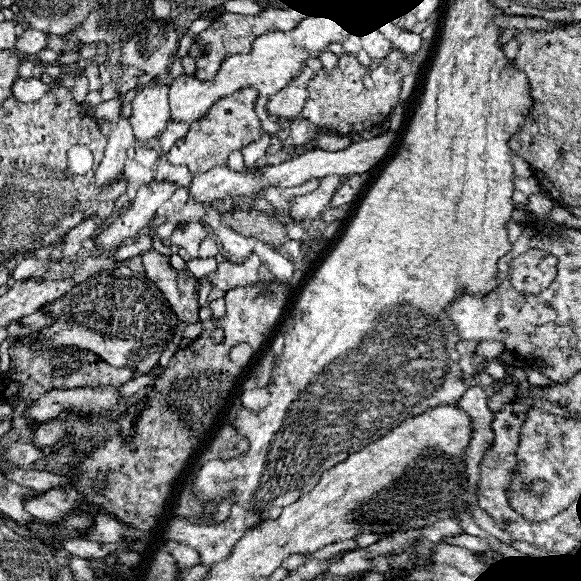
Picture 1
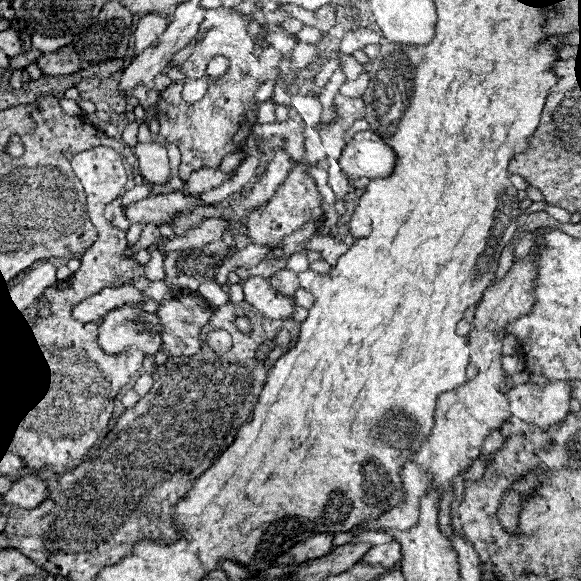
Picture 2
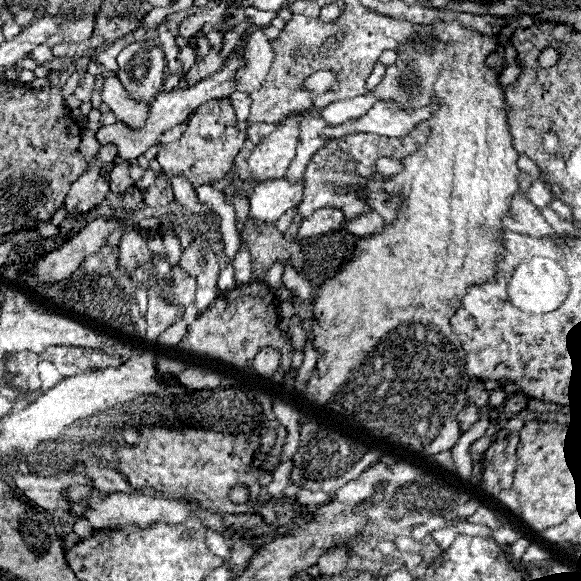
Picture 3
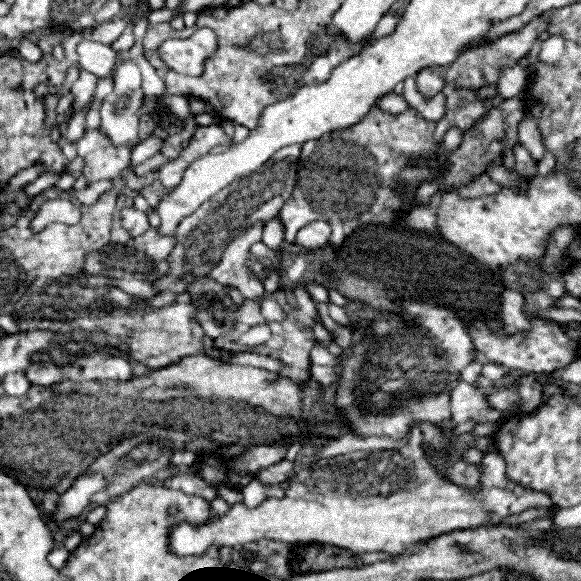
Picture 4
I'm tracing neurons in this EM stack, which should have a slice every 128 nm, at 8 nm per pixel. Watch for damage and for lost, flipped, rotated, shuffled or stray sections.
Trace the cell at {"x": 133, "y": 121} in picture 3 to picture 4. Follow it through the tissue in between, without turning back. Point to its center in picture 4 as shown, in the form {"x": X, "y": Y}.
{"x": 100, "y": 59}

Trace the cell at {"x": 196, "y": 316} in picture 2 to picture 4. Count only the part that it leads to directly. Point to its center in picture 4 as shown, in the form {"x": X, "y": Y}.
{"x": 135, "y": 222}

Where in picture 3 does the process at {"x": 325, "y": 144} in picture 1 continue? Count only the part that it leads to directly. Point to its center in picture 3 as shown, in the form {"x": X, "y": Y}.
{"x": 311, "y": 141}

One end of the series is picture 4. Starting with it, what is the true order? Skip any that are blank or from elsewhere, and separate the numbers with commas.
4, 3, 1, 2

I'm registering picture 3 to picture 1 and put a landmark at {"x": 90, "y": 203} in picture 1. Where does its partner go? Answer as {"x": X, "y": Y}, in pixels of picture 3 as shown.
{"x": 77, "y": 196}

